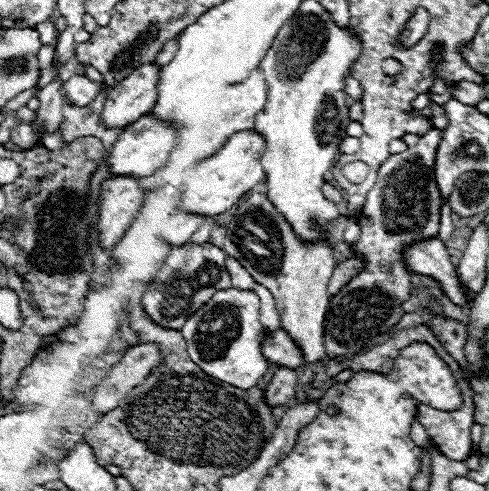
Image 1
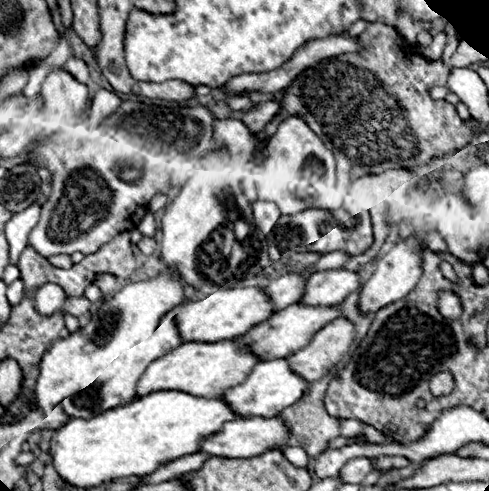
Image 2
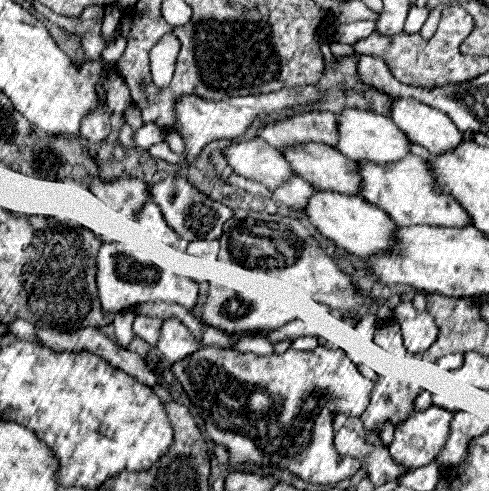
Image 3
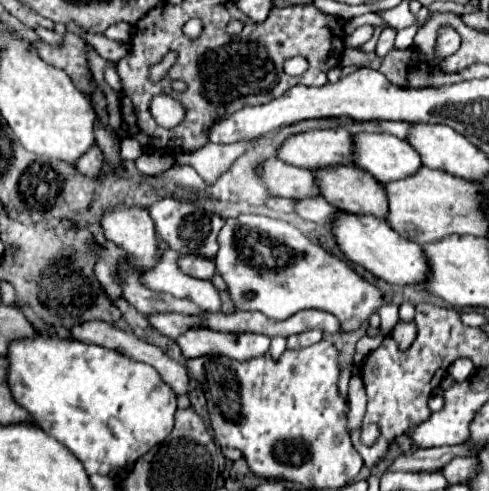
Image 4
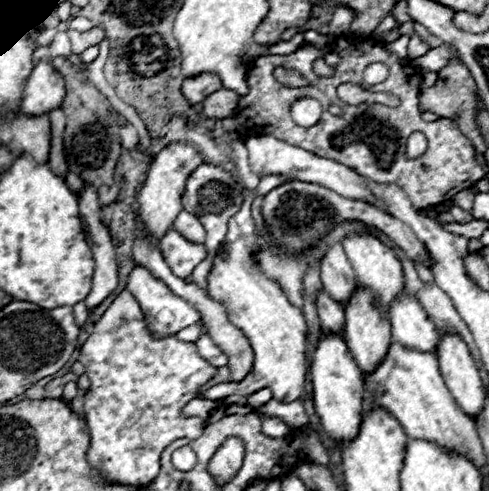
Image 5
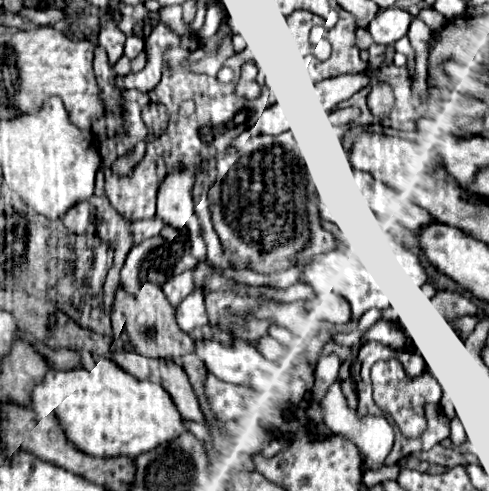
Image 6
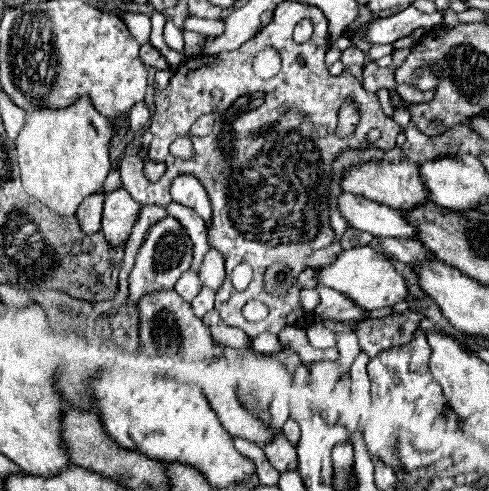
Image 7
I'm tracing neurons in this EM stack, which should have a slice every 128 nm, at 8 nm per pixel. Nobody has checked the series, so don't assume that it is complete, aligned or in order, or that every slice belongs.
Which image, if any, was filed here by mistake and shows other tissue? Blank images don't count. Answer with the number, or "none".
none

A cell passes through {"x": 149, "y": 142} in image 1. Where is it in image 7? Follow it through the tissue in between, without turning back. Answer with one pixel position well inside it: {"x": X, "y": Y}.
{"x": 459, "y": 182}

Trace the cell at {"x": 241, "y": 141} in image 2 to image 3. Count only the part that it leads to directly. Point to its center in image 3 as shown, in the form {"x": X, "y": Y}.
{"x": 176, "y": 341}

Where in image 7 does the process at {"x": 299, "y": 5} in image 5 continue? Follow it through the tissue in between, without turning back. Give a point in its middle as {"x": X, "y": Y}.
{"x": 49, "y": 52}

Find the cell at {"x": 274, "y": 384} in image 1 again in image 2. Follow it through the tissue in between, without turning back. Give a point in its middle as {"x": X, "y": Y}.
{"x": 260, "y": 114}

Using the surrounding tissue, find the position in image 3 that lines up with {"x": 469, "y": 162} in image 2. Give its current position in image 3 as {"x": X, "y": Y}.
{"x": 41, "y": 126}

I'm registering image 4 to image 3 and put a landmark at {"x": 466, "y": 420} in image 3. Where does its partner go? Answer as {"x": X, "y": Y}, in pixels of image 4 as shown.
{"x": 471, "y": 410}

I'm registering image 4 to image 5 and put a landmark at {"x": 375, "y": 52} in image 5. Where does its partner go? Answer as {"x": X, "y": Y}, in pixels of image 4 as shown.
{"x": 179, "y": 22}

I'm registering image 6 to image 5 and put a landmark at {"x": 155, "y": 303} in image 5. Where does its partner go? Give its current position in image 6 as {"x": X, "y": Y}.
{"x": 215, "y": 356}

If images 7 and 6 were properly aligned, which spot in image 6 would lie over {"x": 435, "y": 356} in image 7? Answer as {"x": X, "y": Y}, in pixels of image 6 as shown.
{"x": 468, "y": 338}

